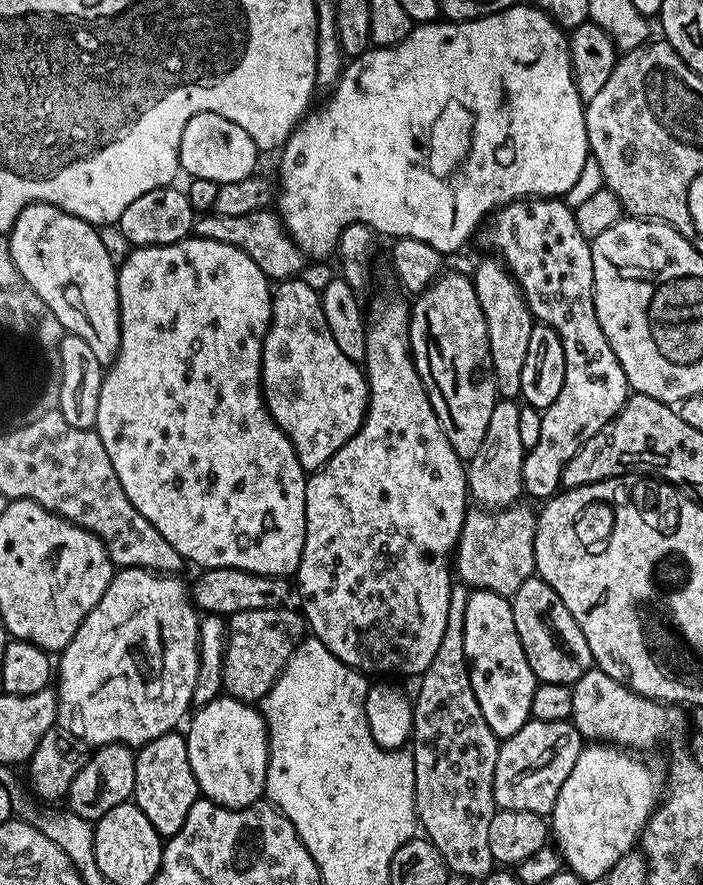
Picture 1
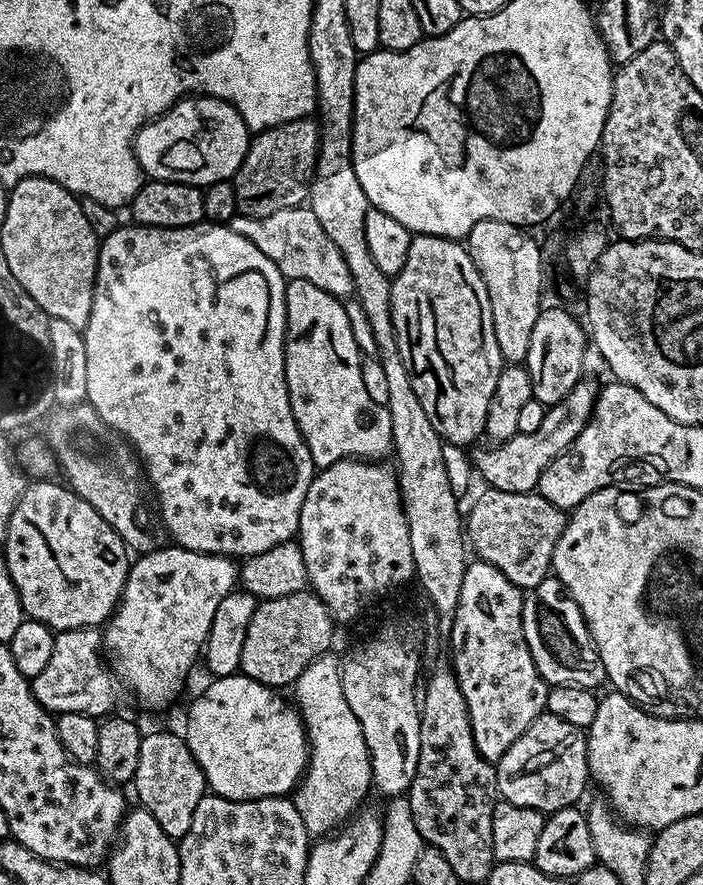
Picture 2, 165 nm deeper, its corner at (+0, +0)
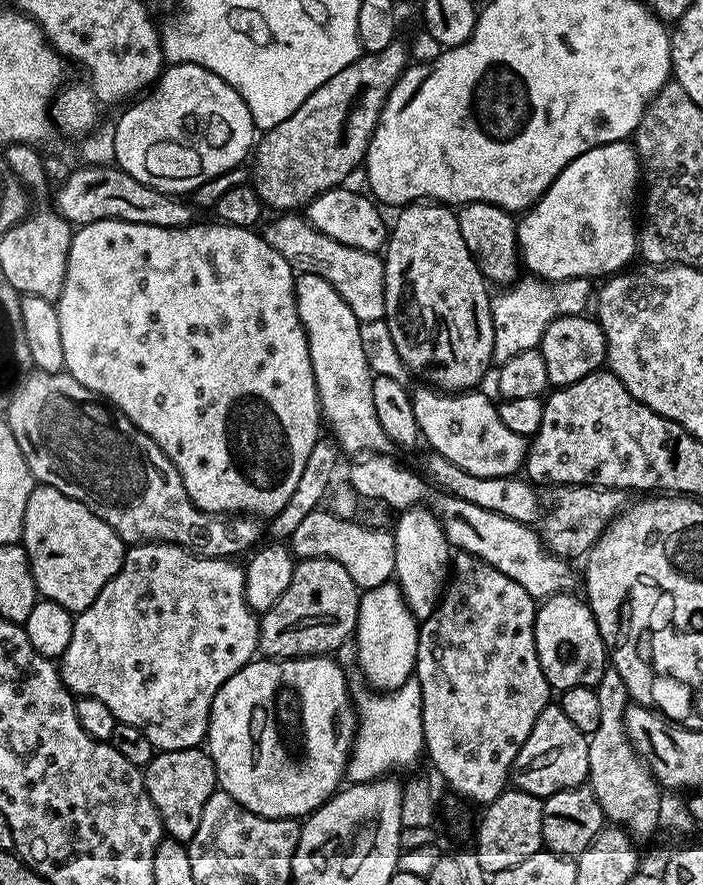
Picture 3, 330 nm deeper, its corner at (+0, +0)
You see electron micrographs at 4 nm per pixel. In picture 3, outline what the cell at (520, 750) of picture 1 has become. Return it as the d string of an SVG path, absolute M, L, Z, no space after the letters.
M549 702L538 714L526 742L512 763L510 780L515 787L547 798L567 788L579 788L588 778L588 736L566 718L559 703Z

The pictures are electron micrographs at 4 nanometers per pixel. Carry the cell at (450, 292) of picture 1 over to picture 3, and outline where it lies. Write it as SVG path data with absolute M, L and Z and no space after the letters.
M417 202L401 207L400 212L390 224L388 243L382 252L384 262L384 293L386 294L386 306L384 307L385 323L390 328L390 338L395 355L413 372L416 376L421 376L425 385L431 386L441 392L467 392L475 389L476 384L488 372L488 367L493 367L494 361L494 321L492 320L492 296L488 292L489 285L484 276L480 273L480 268L476 265L476 259L466 250L466 242L462 242L462 230L458 230L458 218L456 212L449 205L435 202Z

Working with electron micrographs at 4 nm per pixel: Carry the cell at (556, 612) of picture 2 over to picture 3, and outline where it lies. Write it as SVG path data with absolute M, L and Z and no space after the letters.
M568 590L555 593L536 610L534 642L538 650L538 662L549 685L556 690L583 684L595 686L606 667L604 639L594 622L594 614L579 595L576 597L572 594Z

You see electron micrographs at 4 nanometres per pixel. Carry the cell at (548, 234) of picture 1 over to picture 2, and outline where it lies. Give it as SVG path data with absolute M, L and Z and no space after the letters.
M582 378L570 390L562 402L551 405L545 411L542 418L542 426L534 430L534 434L529 436L517 434L511 436L509 440L497 443L492 446L489 452L480 452L476 456L476 468L480 471L480 476L485 480L485 485L506 490L507 492L535 492L536 484L542 478L542 470L550 466L554 458L558 458L582 434L586 422L592 413L592 407L596 401L598 384L589 378Z

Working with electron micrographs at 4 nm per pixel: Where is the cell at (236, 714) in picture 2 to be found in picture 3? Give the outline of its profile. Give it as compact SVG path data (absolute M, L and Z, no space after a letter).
M331 655L296 656L293 660L256 658L242 670L238 670L238 674L231 676L218 690L208 719L206 751L216 767L217 785L223 792L233 796L246 810L259 816L279 820L304 818L321 808L327 800L332 799L341 787L340 779L343 781L348 771L348 753L352 751L354 737L358 731L358 720L353 712L354 704L348 701L348 680L344 677L343 670L332 660L335 659Z

